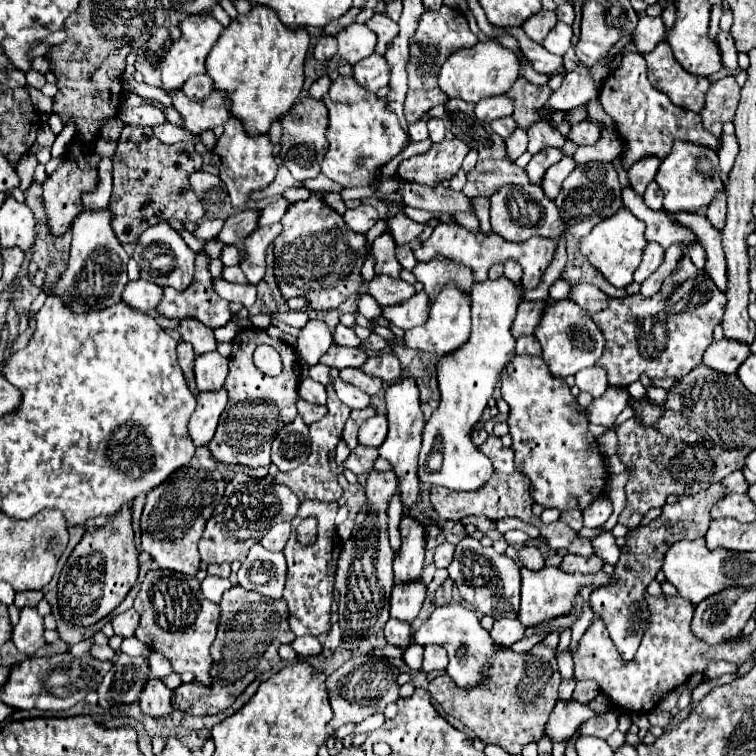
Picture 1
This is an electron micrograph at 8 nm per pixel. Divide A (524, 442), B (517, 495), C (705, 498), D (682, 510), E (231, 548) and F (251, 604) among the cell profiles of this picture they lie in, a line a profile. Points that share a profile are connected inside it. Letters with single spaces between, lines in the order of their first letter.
A
B
C D
E
F

